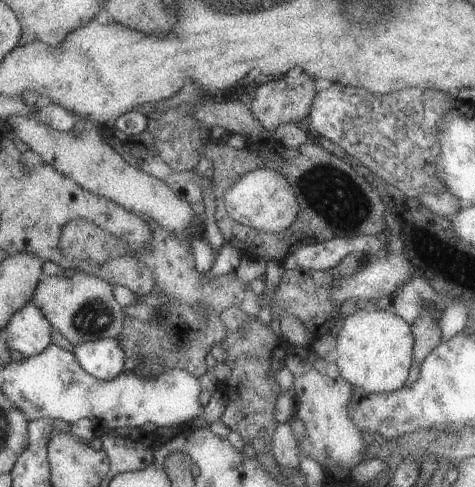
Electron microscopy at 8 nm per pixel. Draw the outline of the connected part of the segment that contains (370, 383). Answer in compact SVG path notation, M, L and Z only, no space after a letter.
M373 305L369 308L357 309L351 315L344 315L343 326L337 334L336 358L334 363L338 372L354 390L360 389L366 393L389 393L404 386L407 372L411 366L414 338L410 324L391 310L379 310Z

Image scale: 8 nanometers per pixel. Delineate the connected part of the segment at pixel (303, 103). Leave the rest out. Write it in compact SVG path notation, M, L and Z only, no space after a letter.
M299 74L297 77L277 76L255 89L253 89L253 100L249 100L249 110L253 118L263 128L279 126L279 124L294 123L308 115L311 102L315 98L314 78L308 74Z

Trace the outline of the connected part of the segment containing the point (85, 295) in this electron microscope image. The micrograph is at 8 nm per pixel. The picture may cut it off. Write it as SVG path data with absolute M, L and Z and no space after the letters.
M81 270L71 276L61 274L39 280L30 301L43 313L53 332L63 336L73 346L101 338L116 338L126 317L113 296L112 287L101 278Z

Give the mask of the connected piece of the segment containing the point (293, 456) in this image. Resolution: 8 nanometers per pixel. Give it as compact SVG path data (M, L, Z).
M290 420L287 423L278 423L277 428L273 431L273 442L271 452L279 468L287 470L299 470L299 449L298 440L295 440Z

